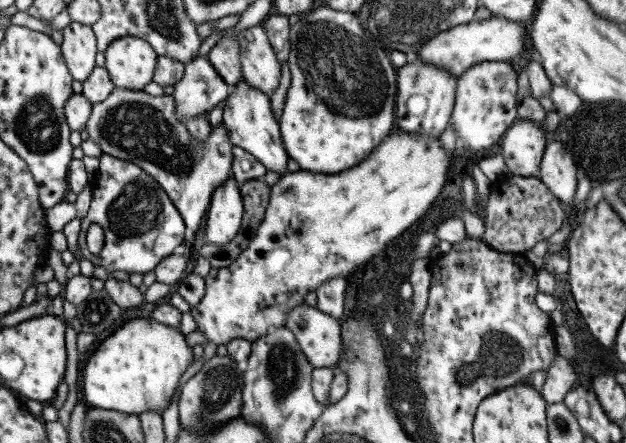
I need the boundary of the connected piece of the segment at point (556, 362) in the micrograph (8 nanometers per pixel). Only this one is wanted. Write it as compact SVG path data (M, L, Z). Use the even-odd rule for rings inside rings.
M556 353L551 366L546 370L540 395L549 404L562 402L564 396L571 390L575 382L575 372L565 357Z

